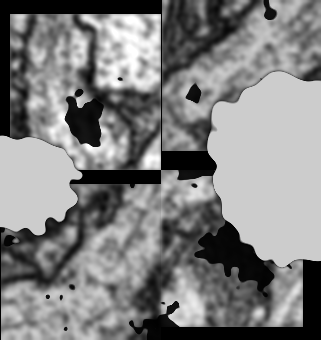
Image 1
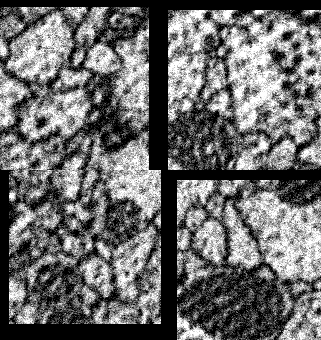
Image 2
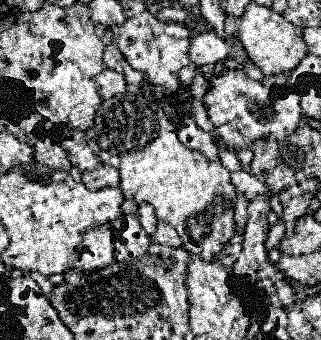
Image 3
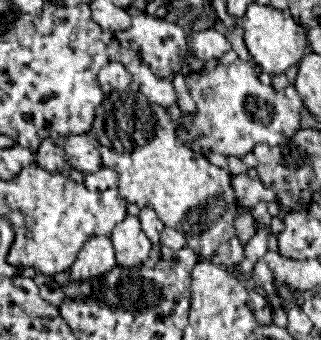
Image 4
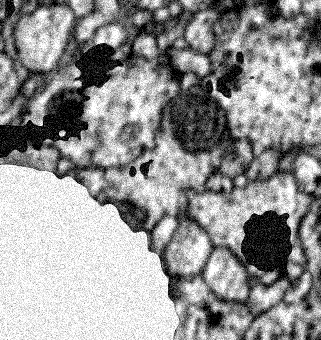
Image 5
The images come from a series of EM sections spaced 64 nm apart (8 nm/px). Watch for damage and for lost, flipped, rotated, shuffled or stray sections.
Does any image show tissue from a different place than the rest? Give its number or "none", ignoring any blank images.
1

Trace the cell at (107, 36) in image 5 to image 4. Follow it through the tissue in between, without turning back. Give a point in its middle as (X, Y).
(210, 44)

